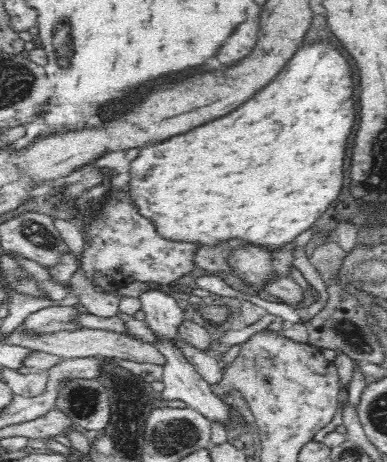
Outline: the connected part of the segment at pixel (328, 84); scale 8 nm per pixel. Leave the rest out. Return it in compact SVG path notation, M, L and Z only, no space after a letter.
M328 41L302 45L294 53L292 61L288 61L288 65L284 65L284 69L276 75L276 79L270 85L260 89L260 93L256 93L250 101L246 101L244 105L240 105L232 113L228 113L216 121L210 121L206 125L200 125L184 135L178 135L178 137L172 137L164 143L158 143L154 147L142 149L140 155L130 162L131 199L134 199L134 203L138 205L140 213L144 217L154 221L158 233L166 239L172 239L172 241L192 241L198 245L216 245L222 239L238 237L238 240L263 245L268 249L284 247L286 242L294 241L302 231L312 227L312 224L330 207L330 203L338 199L340 189L344 185L344 157L346 157L346 149L348 149L348 139L356 127L356 103L354 103L354 89L356 87L354 87L352 73L354 71L350 67L348 59L336 49L336 45L332 45Z

